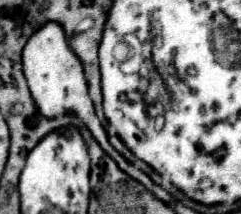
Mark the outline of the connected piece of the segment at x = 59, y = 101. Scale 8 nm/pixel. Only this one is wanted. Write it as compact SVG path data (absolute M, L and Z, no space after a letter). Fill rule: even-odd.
M48 21L48 25L42 25L36 33L32 33L32 37L22 49L22 67L24 67L24 77L28 81L28 87L30 87L32 99L36 101L38 111L50 119L66 115L66 113L78 115L86 123L94 139L100 143L100 147L108 153L110 143L108 143L108 137L100 119L94 113L94 105L88 95L88 83L84 77L82 63L78 55L72 51L60 23Z

